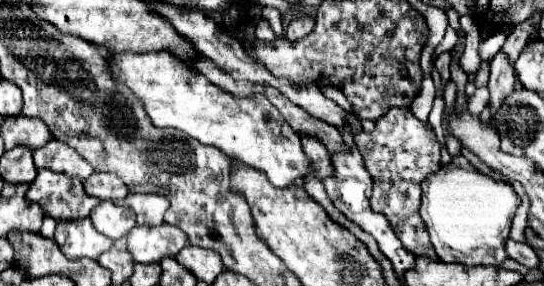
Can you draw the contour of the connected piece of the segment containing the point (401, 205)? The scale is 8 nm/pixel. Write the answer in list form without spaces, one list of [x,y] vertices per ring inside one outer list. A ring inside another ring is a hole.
[[[392,107],[382,119],[376,121],[376,129],[372,133],[358,133],[356,147],[364,157],[366,169],[370,169],[374,177],[374,193],[372,193],[372,209],[386,215],[398,239],[412,255],[428,255],[436,259],[436,251],[432,251],[432,243],[424,227],[414,227],[418,223],[418,207],[420,207],[420,183],[428,173],[440,169],[440,143],[432,129],[426,129],[408,107],[398,109]]]

